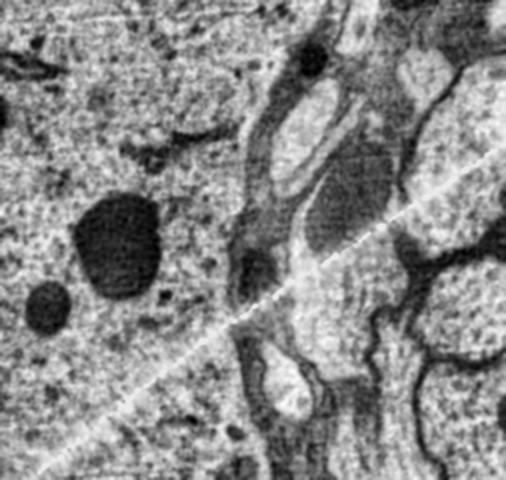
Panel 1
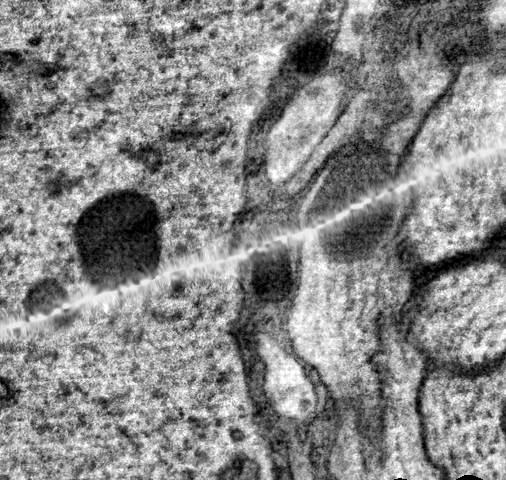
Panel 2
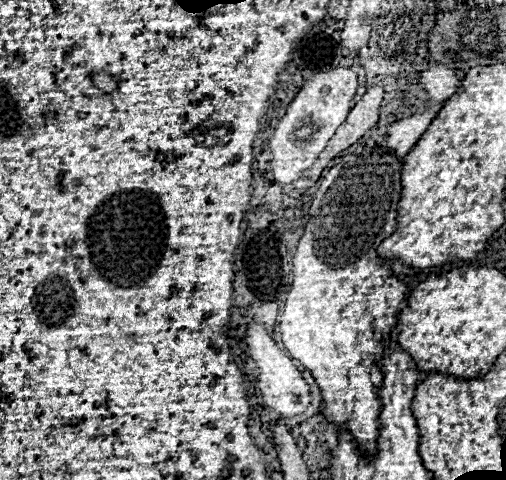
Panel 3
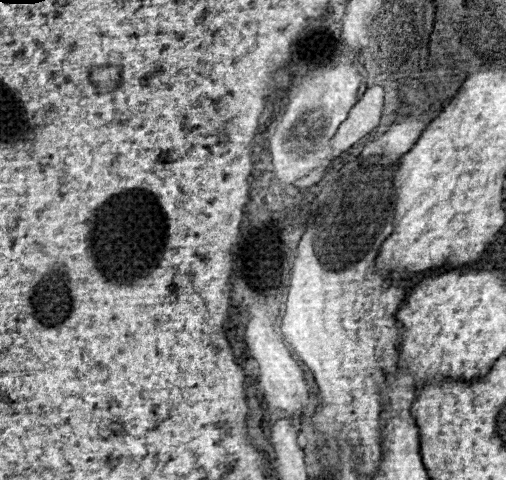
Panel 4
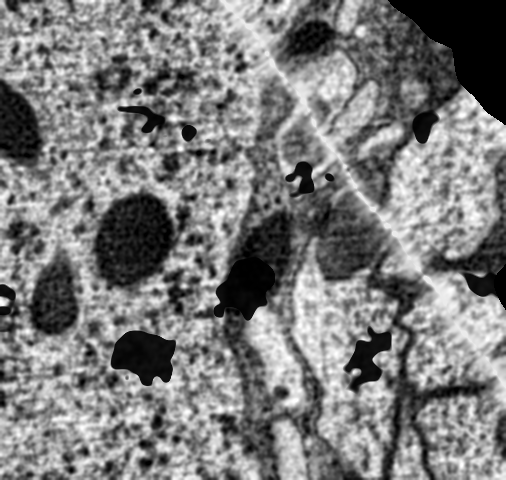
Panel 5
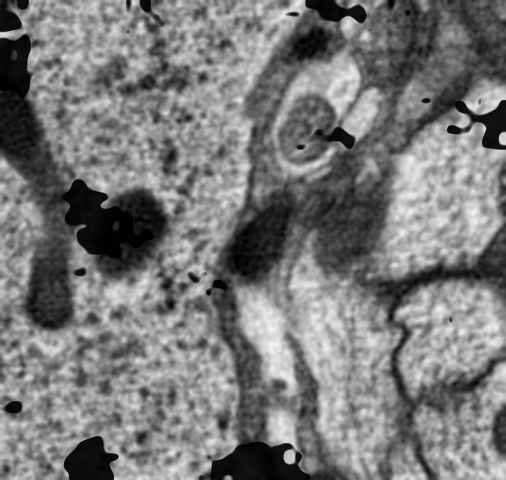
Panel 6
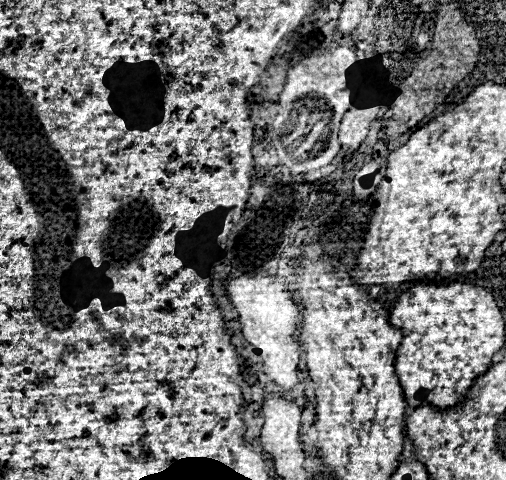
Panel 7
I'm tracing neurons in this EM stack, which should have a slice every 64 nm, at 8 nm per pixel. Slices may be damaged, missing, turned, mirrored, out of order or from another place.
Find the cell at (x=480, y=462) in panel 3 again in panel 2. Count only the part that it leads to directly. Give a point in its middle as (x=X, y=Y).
(x=486, y=430)

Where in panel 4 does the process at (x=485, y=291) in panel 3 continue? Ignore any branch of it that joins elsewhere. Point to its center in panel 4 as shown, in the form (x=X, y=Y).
(x=456, y=325)

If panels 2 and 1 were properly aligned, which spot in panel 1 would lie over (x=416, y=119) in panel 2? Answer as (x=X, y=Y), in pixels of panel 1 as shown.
(x=418, y=121)

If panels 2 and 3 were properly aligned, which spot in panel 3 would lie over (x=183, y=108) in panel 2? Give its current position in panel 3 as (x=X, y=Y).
(x=190, y=106)

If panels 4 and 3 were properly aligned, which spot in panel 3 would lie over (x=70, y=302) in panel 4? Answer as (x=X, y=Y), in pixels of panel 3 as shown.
(x=70, y=302)

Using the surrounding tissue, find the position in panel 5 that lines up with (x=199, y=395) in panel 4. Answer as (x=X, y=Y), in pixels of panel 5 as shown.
(x=203, y=401)

